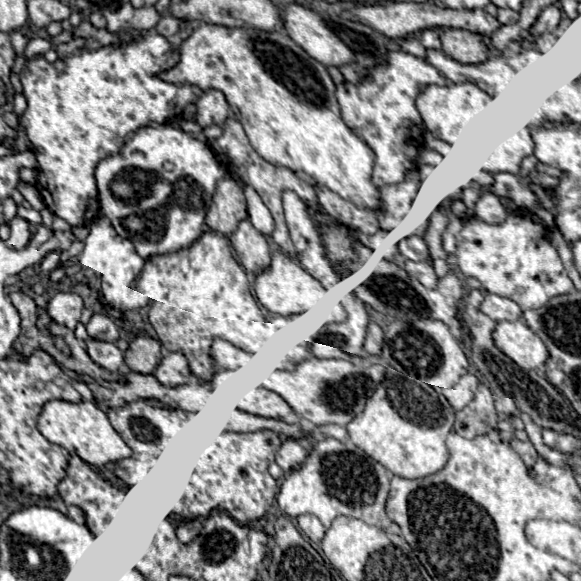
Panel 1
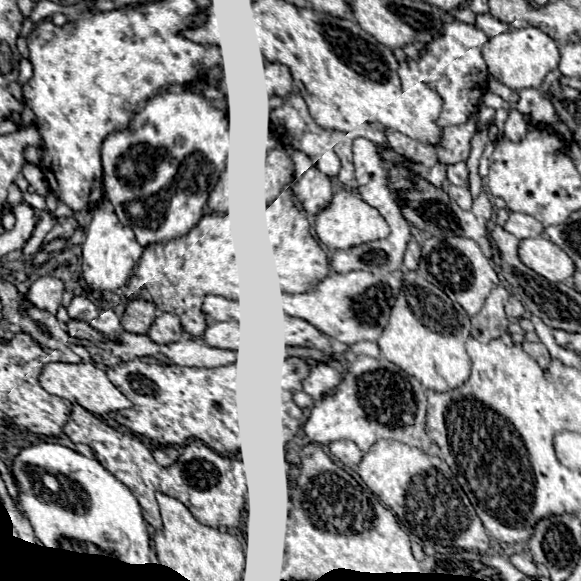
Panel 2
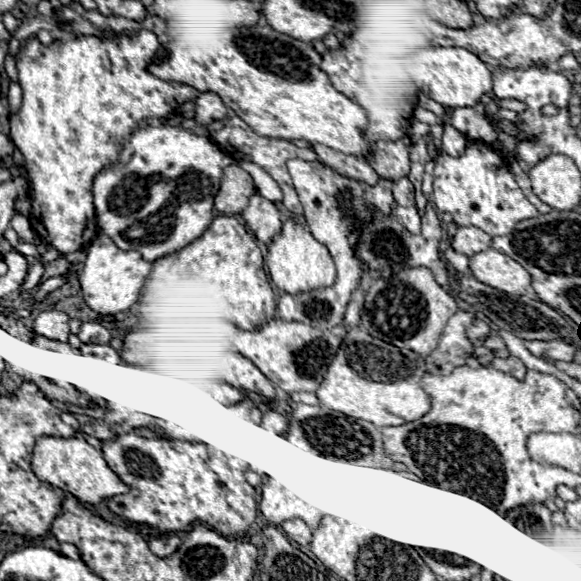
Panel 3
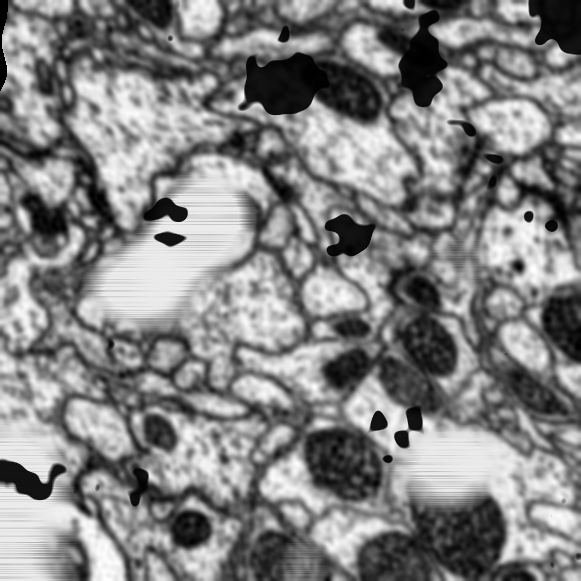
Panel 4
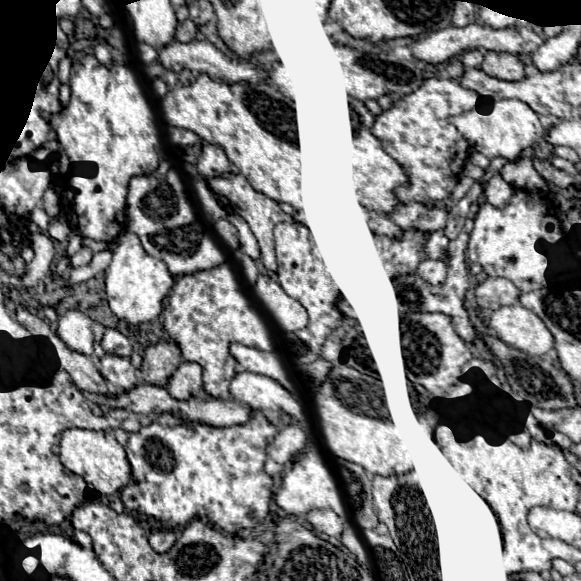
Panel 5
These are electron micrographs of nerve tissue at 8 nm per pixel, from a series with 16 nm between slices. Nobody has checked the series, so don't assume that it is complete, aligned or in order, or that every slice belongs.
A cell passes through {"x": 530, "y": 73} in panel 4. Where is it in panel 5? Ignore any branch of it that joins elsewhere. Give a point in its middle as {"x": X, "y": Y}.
{"x": 505, "y": 67}

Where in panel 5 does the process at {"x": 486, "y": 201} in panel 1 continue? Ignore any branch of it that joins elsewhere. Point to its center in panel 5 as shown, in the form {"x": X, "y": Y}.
{"x": 499, "y": 193}

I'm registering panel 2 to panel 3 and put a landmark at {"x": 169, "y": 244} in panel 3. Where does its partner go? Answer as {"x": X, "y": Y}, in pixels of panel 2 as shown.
{"x": 159, "y": 233}

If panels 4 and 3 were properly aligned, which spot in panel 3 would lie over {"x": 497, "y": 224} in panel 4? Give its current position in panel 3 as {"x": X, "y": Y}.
{"x": 447, "y": 171}

